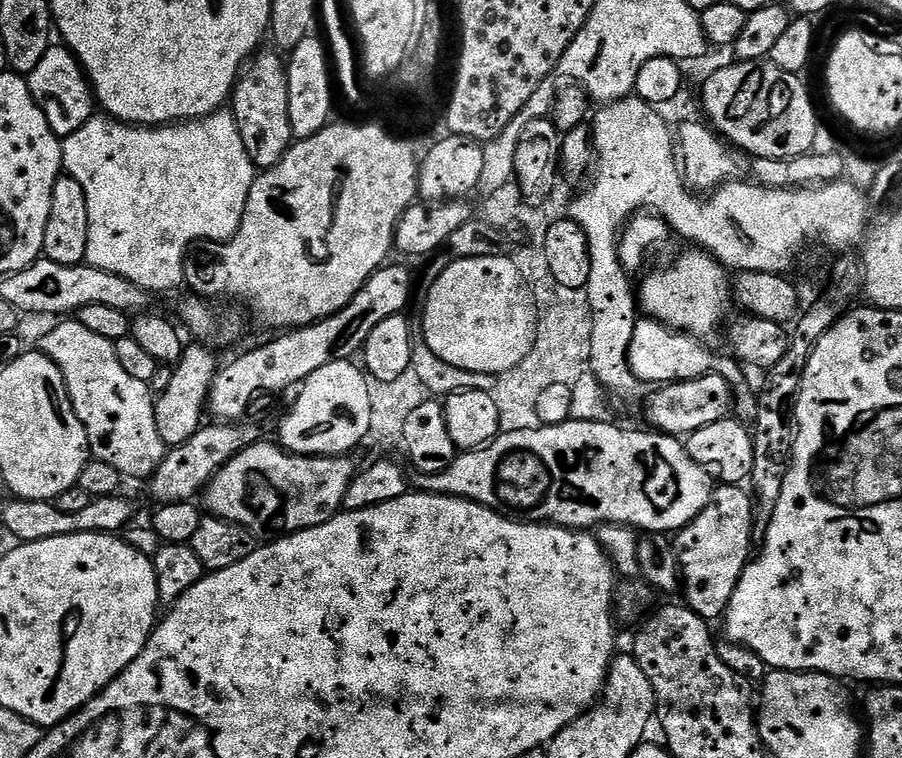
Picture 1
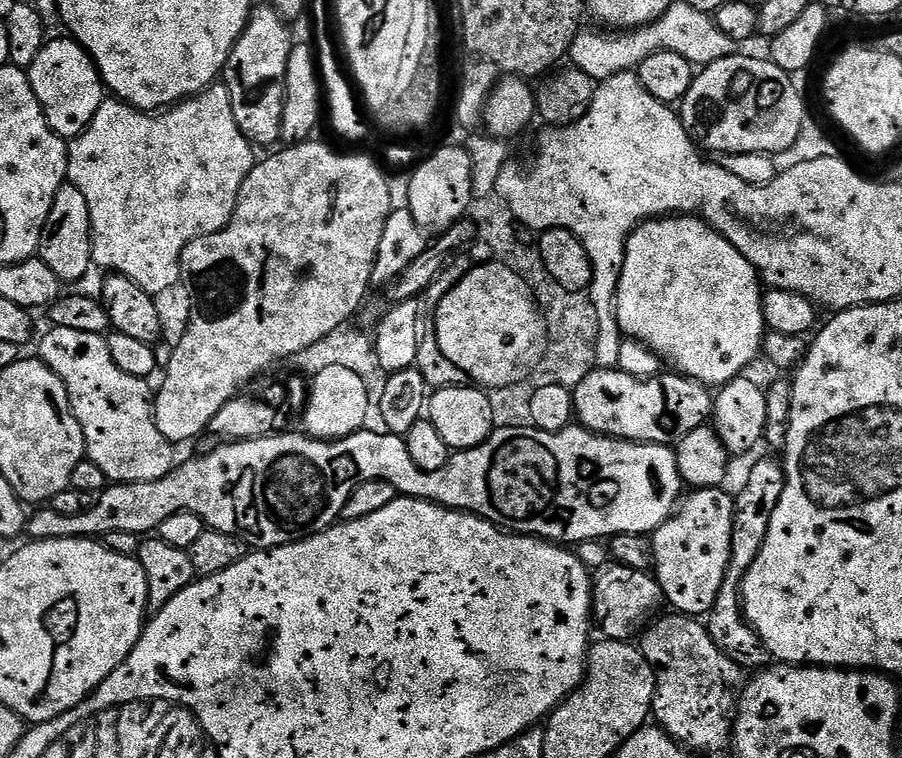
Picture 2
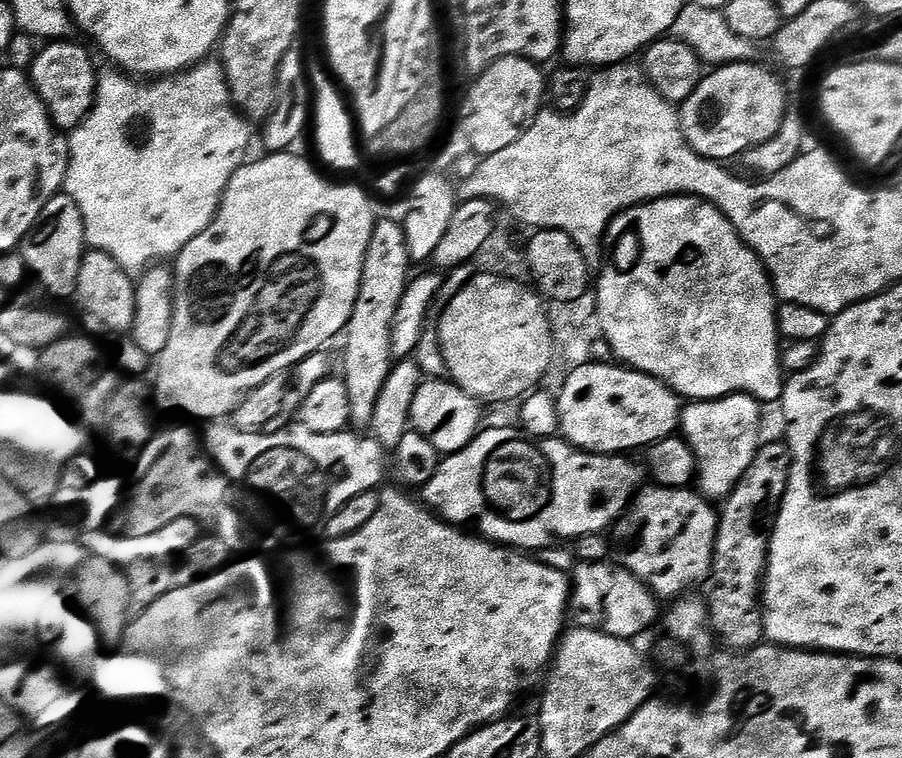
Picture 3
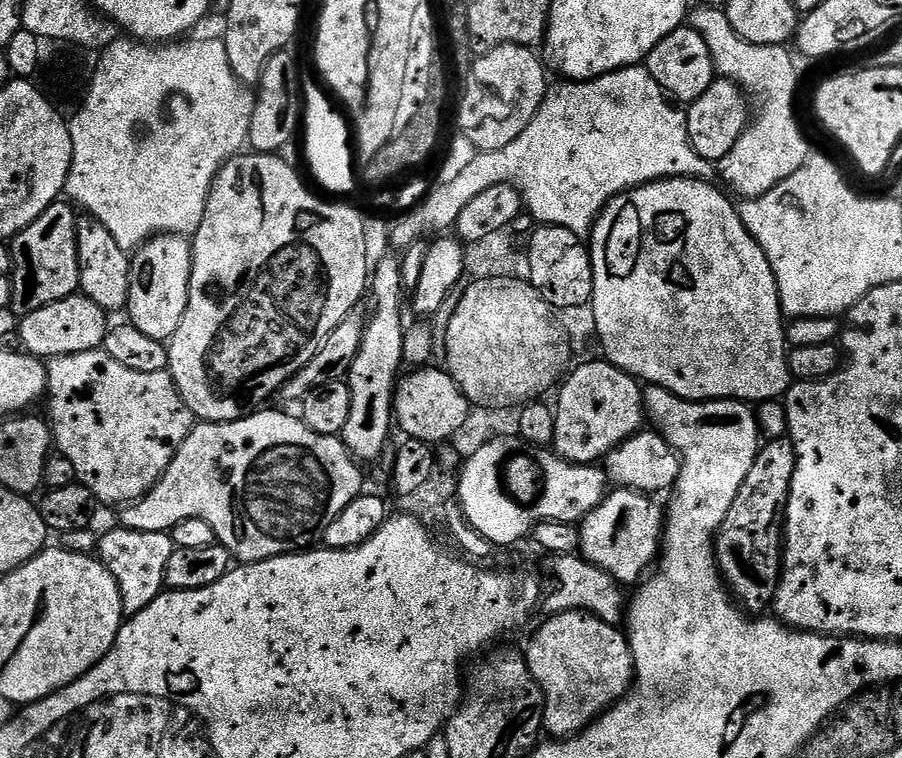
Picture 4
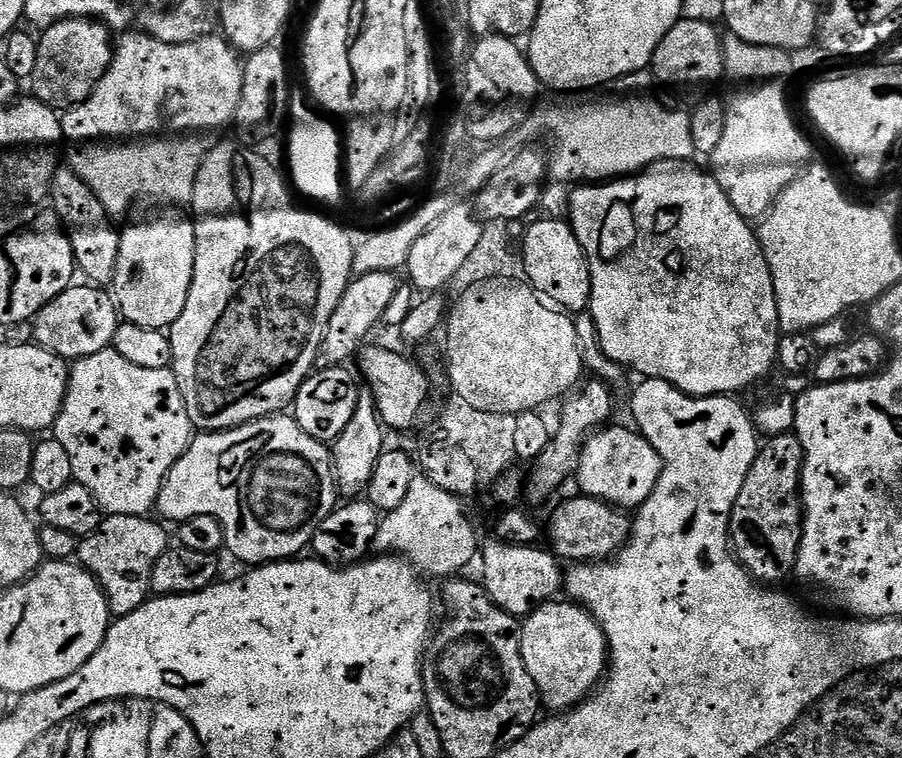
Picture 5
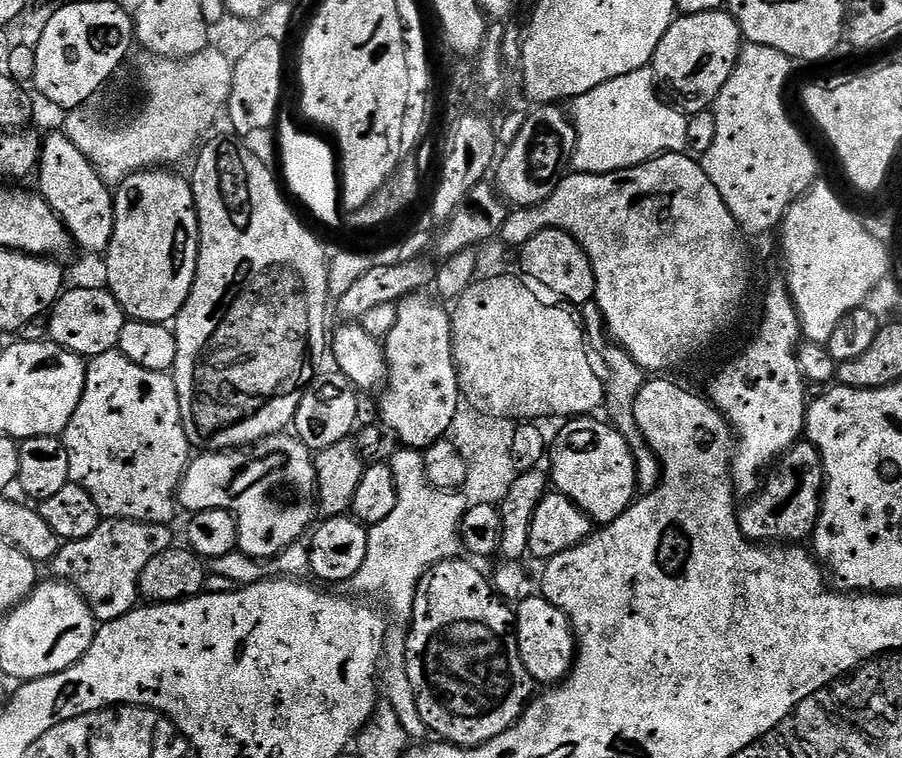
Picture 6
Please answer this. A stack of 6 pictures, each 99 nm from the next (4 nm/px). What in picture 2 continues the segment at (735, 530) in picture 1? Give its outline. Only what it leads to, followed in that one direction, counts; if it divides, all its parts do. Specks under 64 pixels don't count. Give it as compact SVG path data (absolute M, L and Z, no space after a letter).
M723 487L697 488L689 491L672 517L651 533L654 577L661 586L663 599L668 604L672 603L676 607L673 609L681 616L707 617L708 611L714 606L714 598L718 598L718 590L722 590L722 582L726 578L726 570L730 562L730 538L734 530L736 505L733 493L724 491Z

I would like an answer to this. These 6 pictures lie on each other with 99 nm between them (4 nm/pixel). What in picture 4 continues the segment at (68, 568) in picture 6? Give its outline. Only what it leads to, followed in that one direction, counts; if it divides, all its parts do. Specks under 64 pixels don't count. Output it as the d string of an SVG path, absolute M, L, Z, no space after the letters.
M113 526L105 536L99 537L98 558L118 582L125 613L142 611L165 591L166 562L170 562L173 547L171 535L167 532L143 532Z

